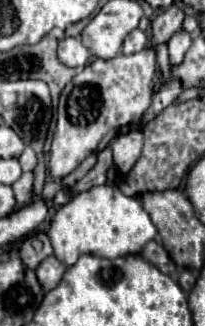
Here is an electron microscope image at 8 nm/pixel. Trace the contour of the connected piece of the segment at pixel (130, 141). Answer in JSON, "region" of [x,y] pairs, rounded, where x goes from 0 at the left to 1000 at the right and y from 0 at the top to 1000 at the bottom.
{"region":[[[629,405],[610,417],[580,417],[551,442],[551,497],[571,515],[571,534],[610,546],[659,497],[688,485],[688,454],[698,454],[698,411],[688,405]]]}

